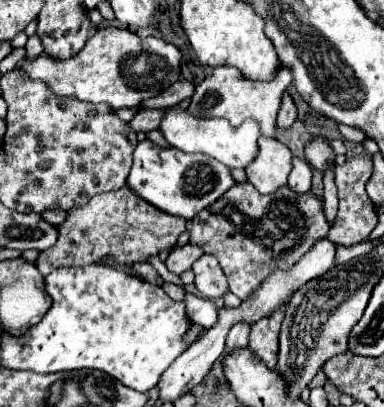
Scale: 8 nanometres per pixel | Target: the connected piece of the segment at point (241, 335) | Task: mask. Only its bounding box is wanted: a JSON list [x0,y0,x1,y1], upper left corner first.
[222,324,250,358]

